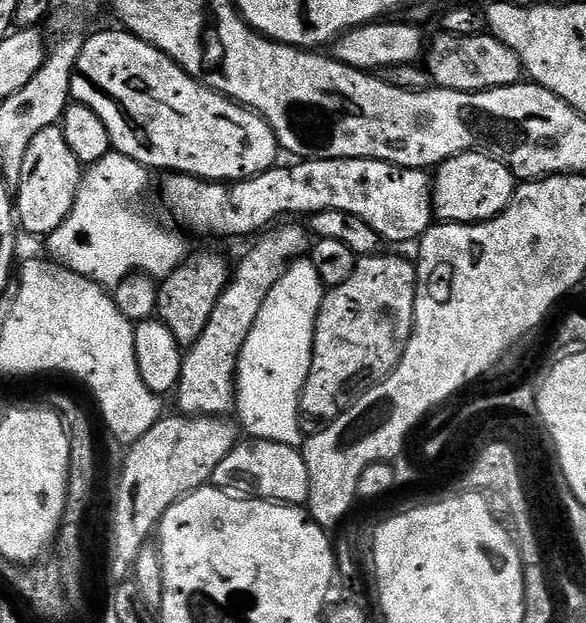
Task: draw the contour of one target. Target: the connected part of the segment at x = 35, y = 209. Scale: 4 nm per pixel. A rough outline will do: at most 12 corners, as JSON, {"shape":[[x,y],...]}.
{"shape":[[61,127],[40,130],[16,185],[21,231],[51,236],[83,171]]}

